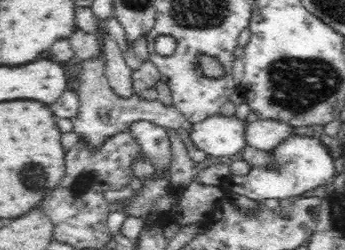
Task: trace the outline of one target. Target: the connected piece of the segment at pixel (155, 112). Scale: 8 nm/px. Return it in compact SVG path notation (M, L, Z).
M105 54L96 58L81 61L81 70L78 77L78 98L80 106L76 118L72 119L73 129L78 137L86 143L90 151L97 151L105 139L113 137L115 133L125 131L126 127L134 121L149 121L165 129L175 129L181 132L181 125L185 123L185 116L173 105L164 105L159 100L145 100L139 94L130 98L119 97L110 86L105 75Z

